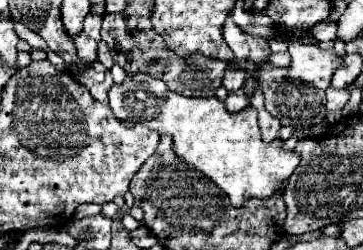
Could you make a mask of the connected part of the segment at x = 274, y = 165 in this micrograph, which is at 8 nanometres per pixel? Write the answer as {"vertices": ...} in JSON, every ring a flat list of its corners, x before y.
{"vertices":[[138,74,126,82,124,106,130,118,140,118,142,124,158,134,172,136,174,152,216,182,236,208,244,206,250,198,270,198,294,174,300,162,300,156,294,150,286,150,280,138,264,144,252,106,232,114,216,96,188,98,168,90,162,80,150,78,148,74]]}

